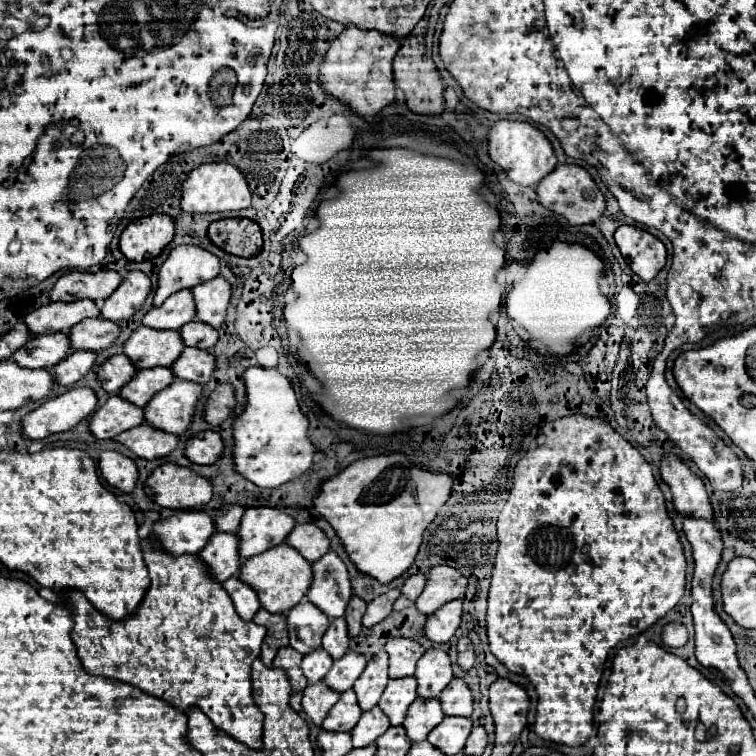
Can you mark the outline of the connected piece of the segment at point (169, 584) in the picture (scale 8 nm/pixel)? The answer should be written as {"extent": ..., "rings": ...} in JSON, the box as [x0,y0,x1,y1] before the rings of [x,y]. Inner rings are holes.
{"extent":[60,537,266,749],"rings":[[[152,537],[140,539],[140,549],[150,575],[150,587],[146,589],[142,603],[130,617],[114,621],[108,615],[102,615],[88,599],[84,599],[82,591],[62,591],[64,599],[60,599],[60,603],[70,611],[74,619],[74,629],[70,637],[78,649],[82,665],[92,675],[124,681],[140,687],[148,695],[162,697],[180,711],[198,707],[212,719],[218,729],[226,731],[228,735],[246,743],[252,749],[260,749],[264,715],[252,699],[250,669],[254,657],[260,655],[266,627],[238,619],[238,613],[230,603],[230,595],[226,595],[222,583],[212,579],[212,575],[206,571],[206,563],[202,563],[198,555],[170,555],[168,551],[160,551],[158,543]]]}

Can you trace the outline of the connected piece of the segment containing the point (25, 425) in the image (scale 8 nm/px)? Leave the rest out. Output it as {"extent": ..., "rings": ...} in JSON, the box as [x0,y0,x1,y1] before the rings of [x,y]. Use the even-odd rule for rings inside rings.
{"extent":[22,387,98,439],"rings":[[[90,387],[70,389],[22,419],[22,435],[28,439],[44,439],[52,433],[68,431],[80,421],[94,415],[98,397]]]}

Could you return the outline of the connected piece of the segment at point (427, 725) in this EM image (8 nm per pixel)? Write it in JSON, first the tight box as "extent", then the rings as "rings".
{"extent":[404,699,444,741],"rings":[[[416,699],[404,719],[404,727],[406,733],[412,741],[424,741],[428,737],[428,733],[444,719],[444,711],[442,705],[438,703],[438,699]]]}

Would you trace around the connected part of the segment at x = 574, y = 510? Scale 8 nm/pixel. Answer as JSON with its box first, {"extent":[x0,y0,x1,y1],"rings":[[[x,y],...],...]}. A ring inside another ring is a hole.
{"extent":[488,415,686,747],"rings":[[[568,415],[556,421],[550,421],[542,429],[542,441],[536,439],[528,453],[518,461],[514,469],[514,483],[508,495],[508,501],[498,517],[498,555],[494,563],[492,573],[492,585],[488,593],[488,643],[490,651],[498,657],[500,663],[504,663],[510,671],[528,675],[528,679],[534,683],[538,691],[538,711],[536,711],[536,723],[534,731],[548,741],[564,743],[570,747],[586,743],[586,739],[592,735],[594,729],[594,703],[596,703],[596,689],[602,677],[602,669],[608,657],[608,651],[616,647],[622,639],[634,637],[654,625],[660,617],[664,617],[684,595],[686,585],[686,557],[684,547],[680,543],[680,535],[674,531],[672,519],[668,517],[664,495],[654,479],[652,467],[648,461],[634,449],[620,433],[616,433],[608,421],[600,417],[586,417],[586,415]],[[582,545],[590,545],[590,551],[584,555]]]}

